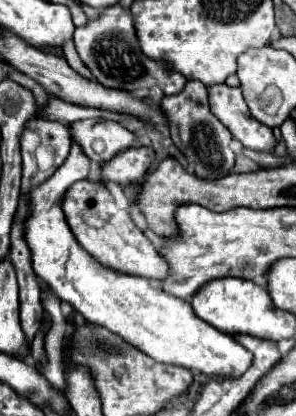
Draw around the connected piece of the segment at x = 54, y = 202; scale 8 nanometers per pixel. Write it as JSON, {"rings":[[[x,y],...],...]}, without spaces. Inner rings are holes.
{"rings":[[[73,142],[71,152],[67,156],[67,160],[61,164],[61,168],[47,180],[43,182],[37,190],[31,192],[31,208],[35,208],[35,212],[31,212],[31,224],[27,224],[27,244],[31,244],[31,260],[35,260],[33,268],[35,274],[47,282],[47,286],[51,288],[51,292],[71,304],[87,322],[99,324],[115,334],[119,334],[125,342],[133,344],[135,348],[139,348],[141,352],[145,352],[147,356],[151,356],[153,360],[165,362],[165,364],[173,364],[173,366],[181,366],[193,372],[201,372],[207,376],[223,376],[223,378],[239,378],[251,364],[253,364],[253,354],[241,346],[231,334],[219,332],[217,328],[213,328],[211,324],[207,324],[205,320],[201,320],[189,302],[167,294],[163,288],[159,288],[157,282],[149,280],[149,278],[139,278],[139,276],[127,276],[127,274],[119,274],[111,268],[99,266],[97,260],[93,260],[75,240],[75,236],[71,234],[71,228],[65,220],[63,214],[63,198],[65,192],[71,184],[85,180],[89,174],[89,166],[91,160],[85,156],[83,148]]]}

